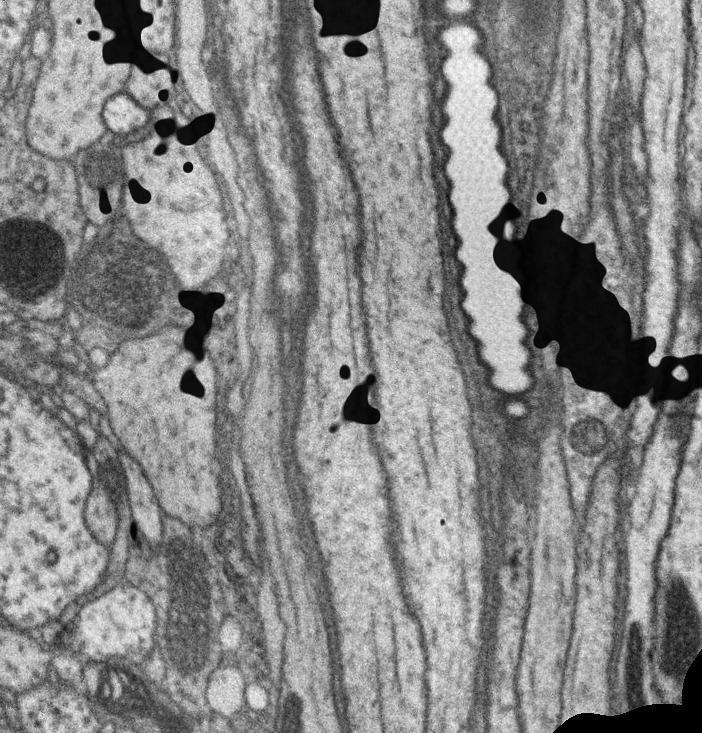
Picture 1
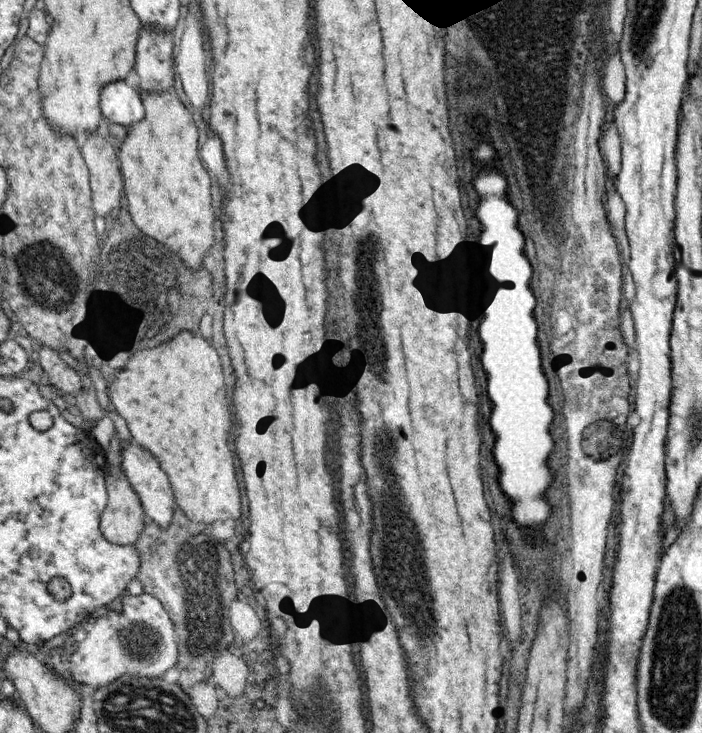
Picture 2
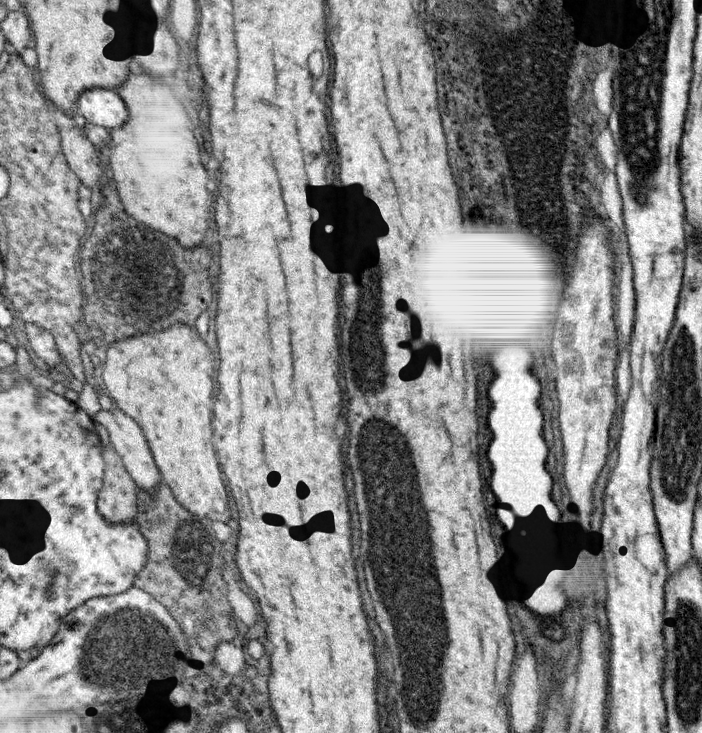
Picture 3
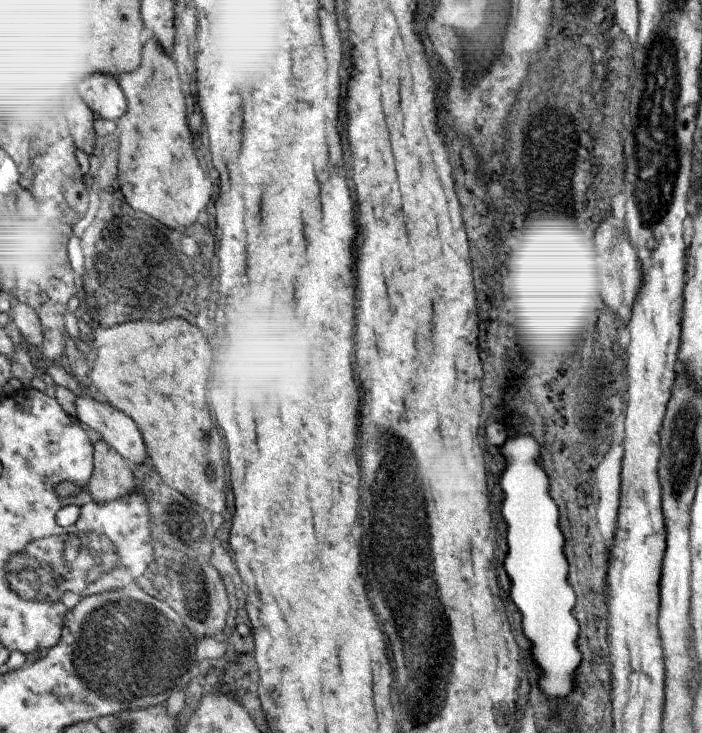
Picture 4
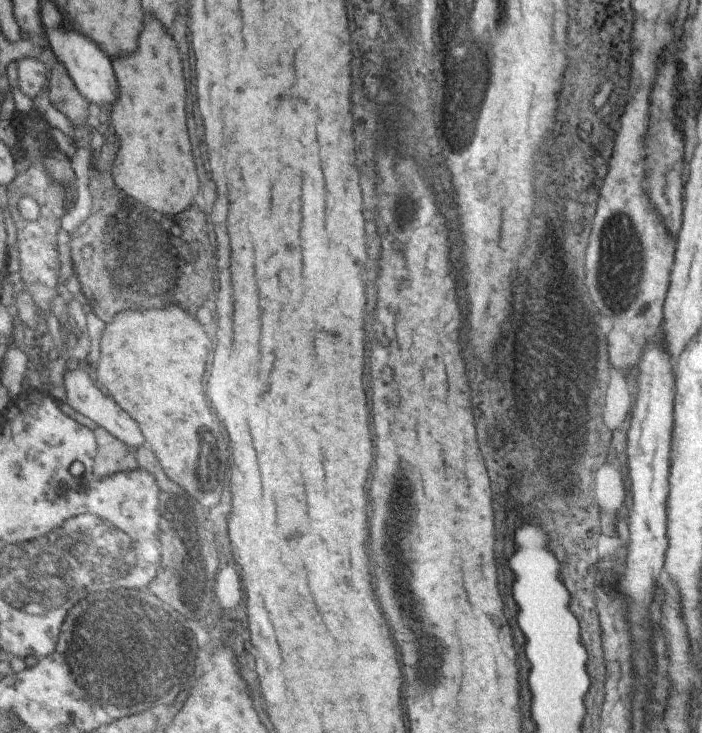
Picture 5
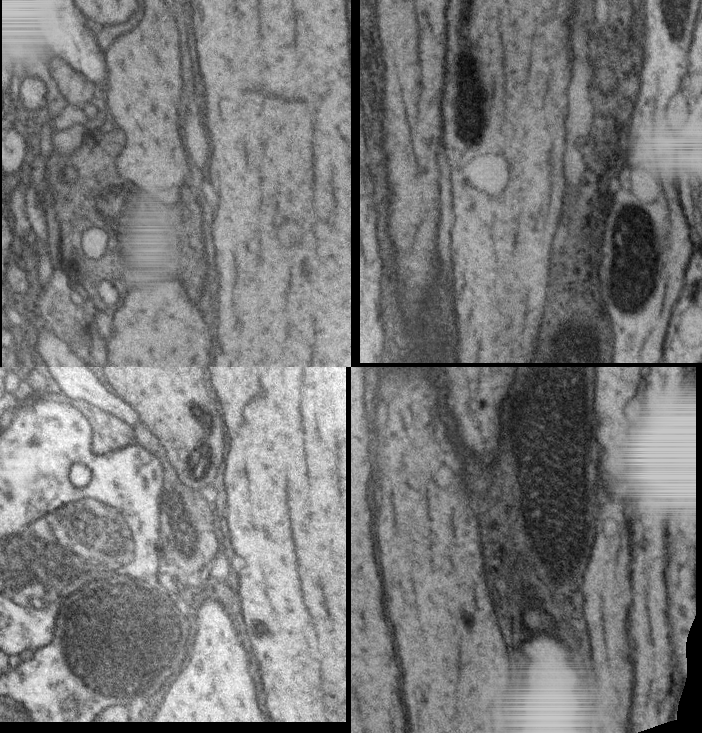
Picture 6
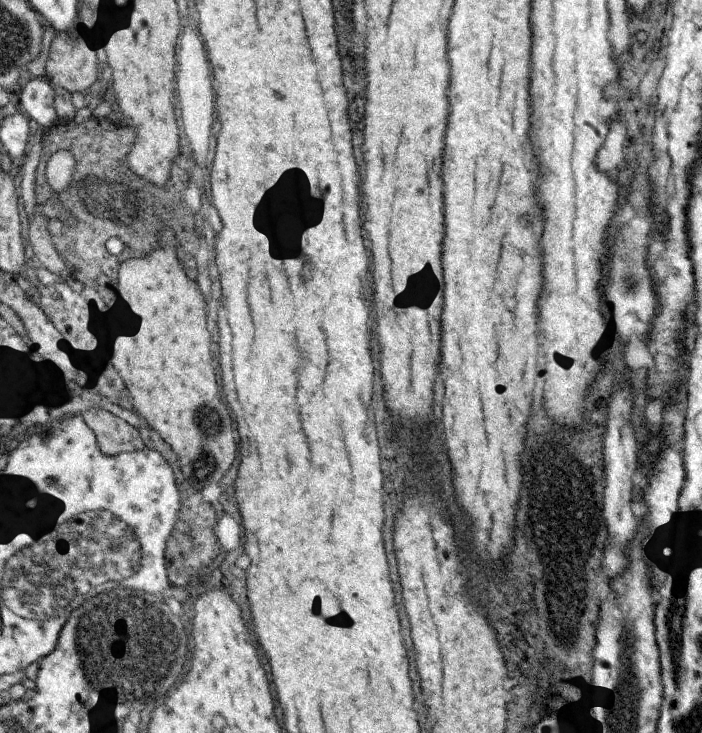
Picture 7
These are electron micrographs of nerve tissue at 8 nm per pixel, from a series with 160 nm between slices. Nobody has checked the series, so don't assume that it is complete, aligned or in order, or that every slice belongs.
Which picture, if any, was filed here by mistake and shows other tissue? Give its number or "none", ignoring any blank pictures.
none

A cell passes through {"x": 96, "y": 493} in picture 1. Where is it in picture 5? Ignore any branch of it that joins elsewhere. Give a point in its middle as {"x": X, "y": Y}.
{"x": 113, "y": 456}

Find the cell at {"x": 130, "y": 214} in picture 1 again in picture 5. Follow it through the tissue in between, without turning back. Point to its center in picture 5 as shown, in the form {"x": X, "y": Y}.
{"x": 155, "y": 168}

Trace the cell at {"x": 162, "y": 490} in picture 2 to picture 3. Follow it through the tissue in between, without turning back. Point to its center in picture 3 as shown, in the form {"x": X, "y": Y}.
{"x": 126, "y": 437}

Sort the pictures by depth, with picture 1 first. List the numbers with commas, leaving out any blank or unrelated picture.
1, 2, 3, 4, 5, 6, 7

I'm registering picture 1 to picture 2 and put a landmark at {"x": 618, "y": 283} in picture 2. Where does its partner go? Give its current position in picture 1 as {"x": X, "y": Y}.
{"x": 634, "y": 288}

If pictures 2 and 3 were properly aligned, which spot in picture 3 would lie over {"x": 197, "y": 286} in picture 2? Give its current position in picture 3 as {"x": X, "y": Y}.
{"x": 193, "y": 286}

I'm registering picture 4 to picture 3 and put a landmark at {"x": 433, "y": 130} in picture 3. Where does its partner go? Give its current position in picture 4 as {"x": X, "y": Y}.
{"x": 440, "y": 136}

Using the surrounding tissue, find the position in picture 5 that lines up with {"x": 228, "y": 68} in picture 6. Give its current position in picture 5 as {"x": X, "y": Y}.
{"x": 227, "y": 68}

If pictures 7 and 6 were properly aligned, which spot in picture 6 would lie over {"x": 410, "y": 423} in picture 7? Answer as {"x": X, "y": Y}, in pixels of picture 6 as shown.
{"x": 403, "y": 423}

